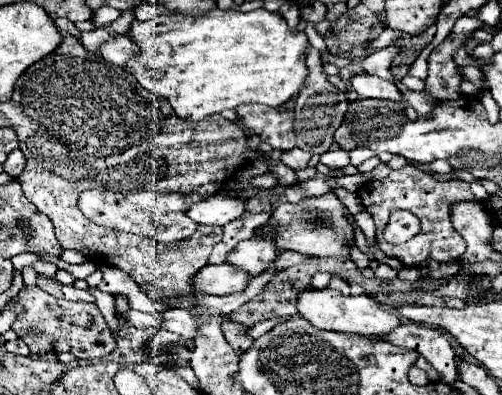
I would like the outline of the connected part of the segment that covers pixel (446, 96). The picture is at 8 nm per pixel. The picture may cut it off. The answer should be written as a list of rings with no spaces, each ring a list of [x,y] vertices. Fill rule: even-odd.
[[[460,17],[452,29],[452,33],[430,53],[428,57],[428,77],[426,77],[426,93],[440,101],[454,101],[460,97],[460,75],[458,65],[454,63],[454,53],[462,47],[464,39],[468,39],[474,31],[482,29],[484,21],[472,17]]]

